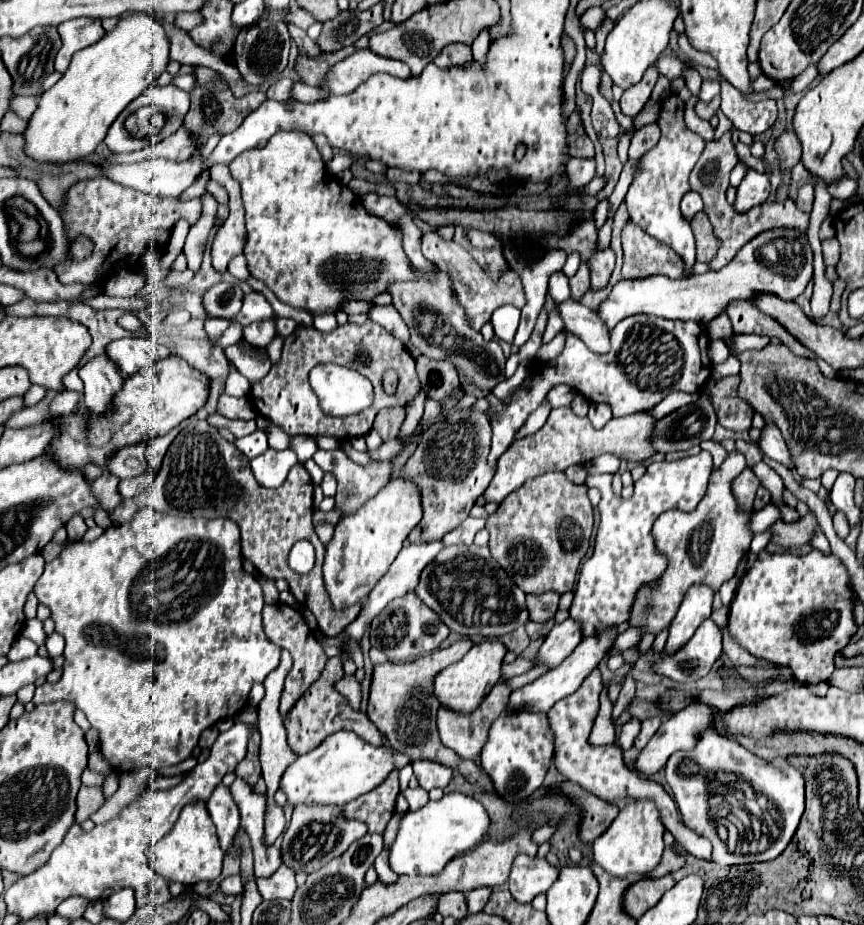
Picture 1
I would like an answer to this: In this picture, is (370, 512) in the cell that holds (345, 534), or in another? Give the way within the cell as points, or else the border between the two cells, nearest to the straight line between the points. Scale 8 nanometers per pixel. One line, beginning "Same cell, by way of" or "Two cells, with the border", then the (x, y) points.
Same cell, by way of (356, 522)

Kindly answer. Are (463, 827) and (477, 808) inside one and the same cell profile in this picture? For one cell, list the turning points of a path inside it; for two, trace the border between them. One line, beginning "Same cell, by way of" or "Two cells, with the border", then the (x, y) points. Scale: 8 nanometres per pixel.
Same cell, by way of (469, 818)

